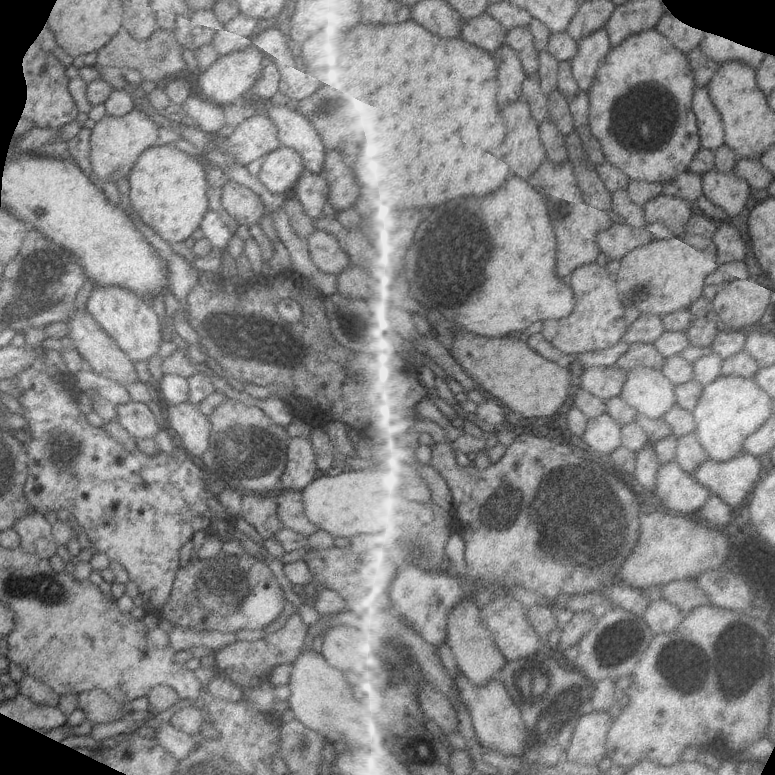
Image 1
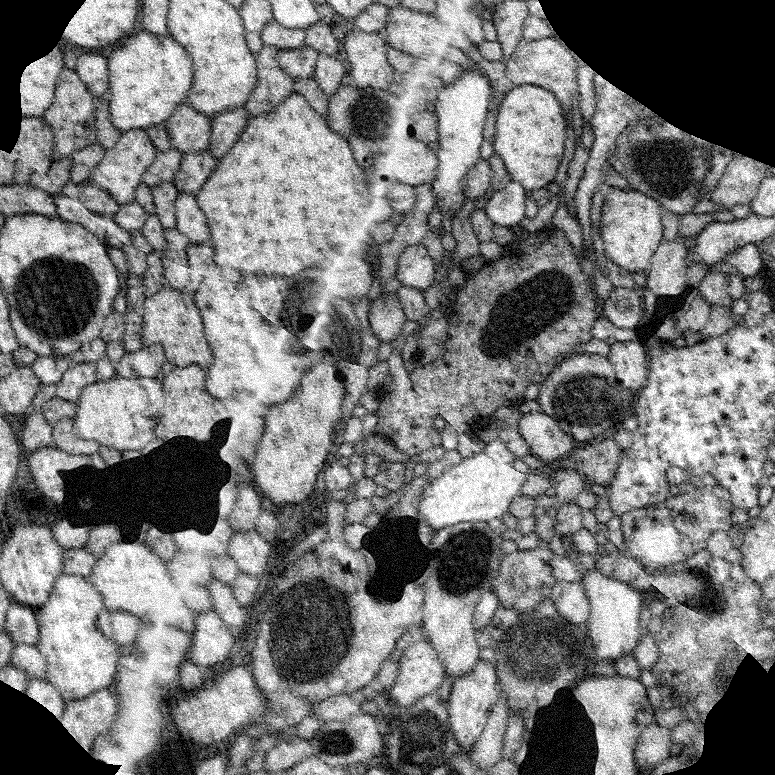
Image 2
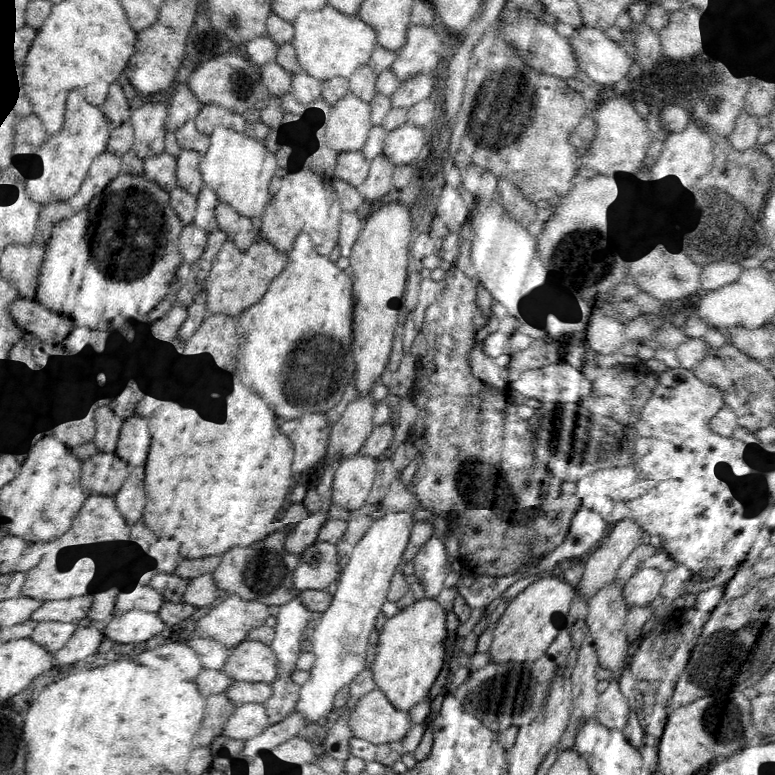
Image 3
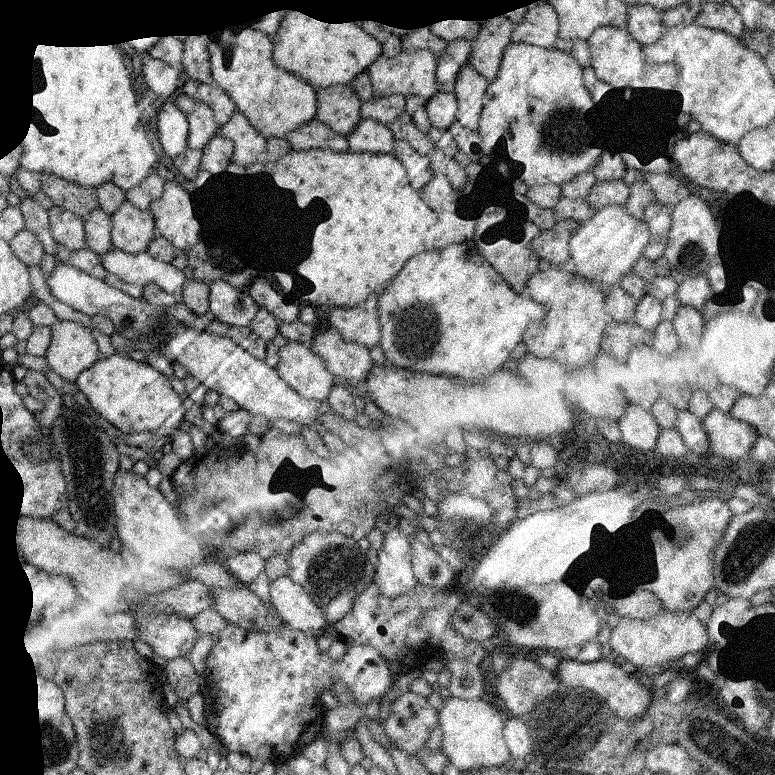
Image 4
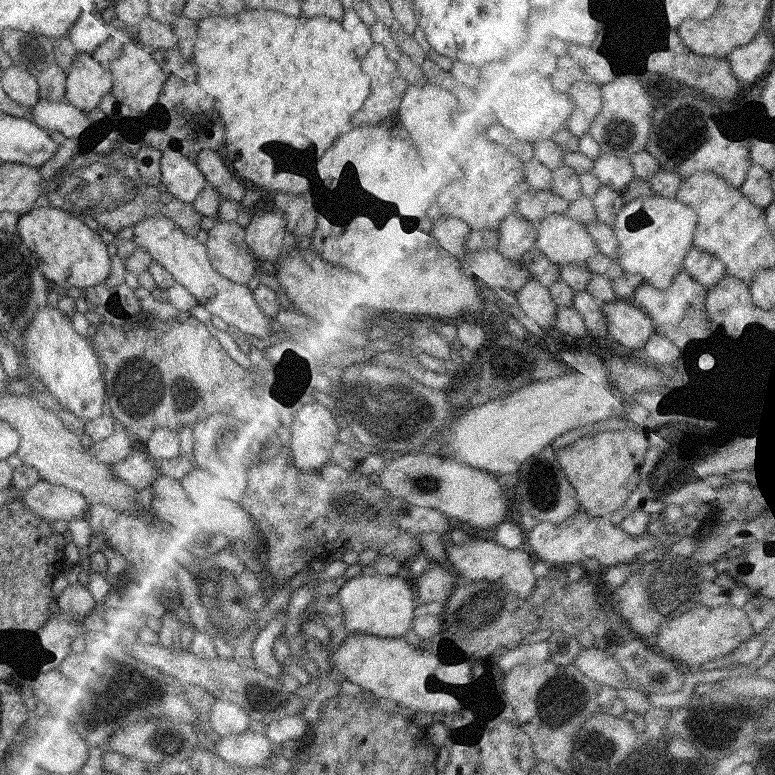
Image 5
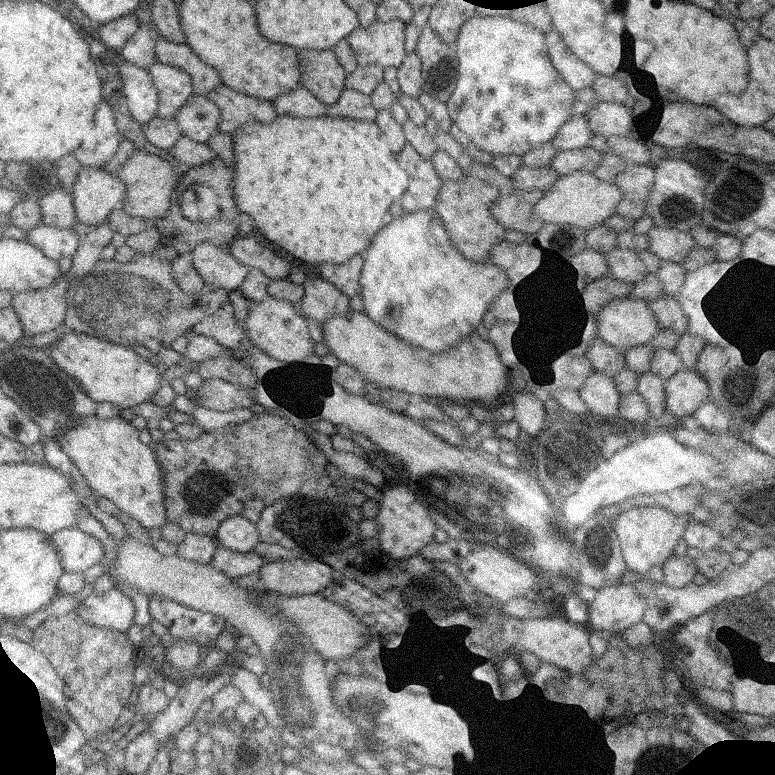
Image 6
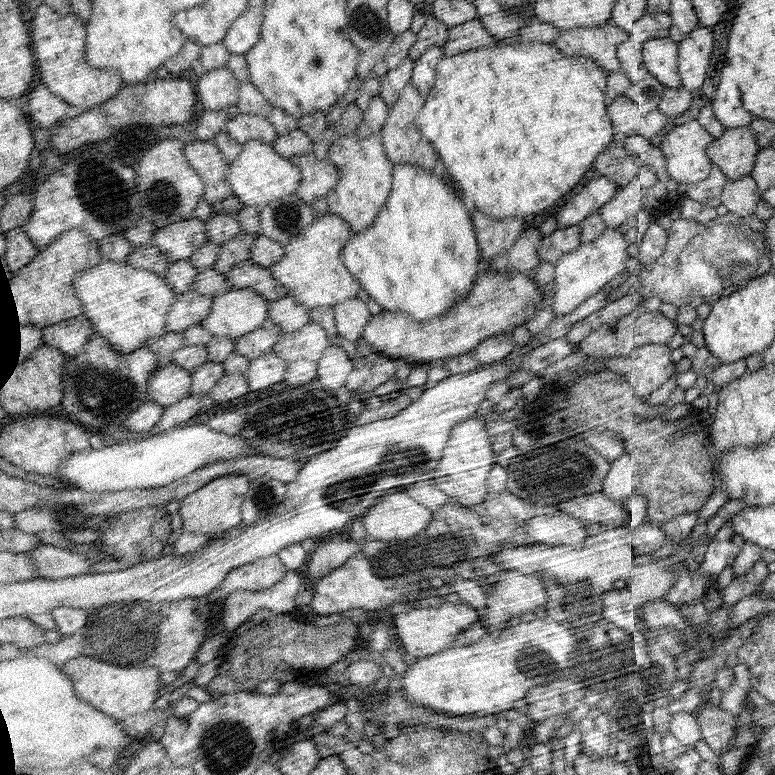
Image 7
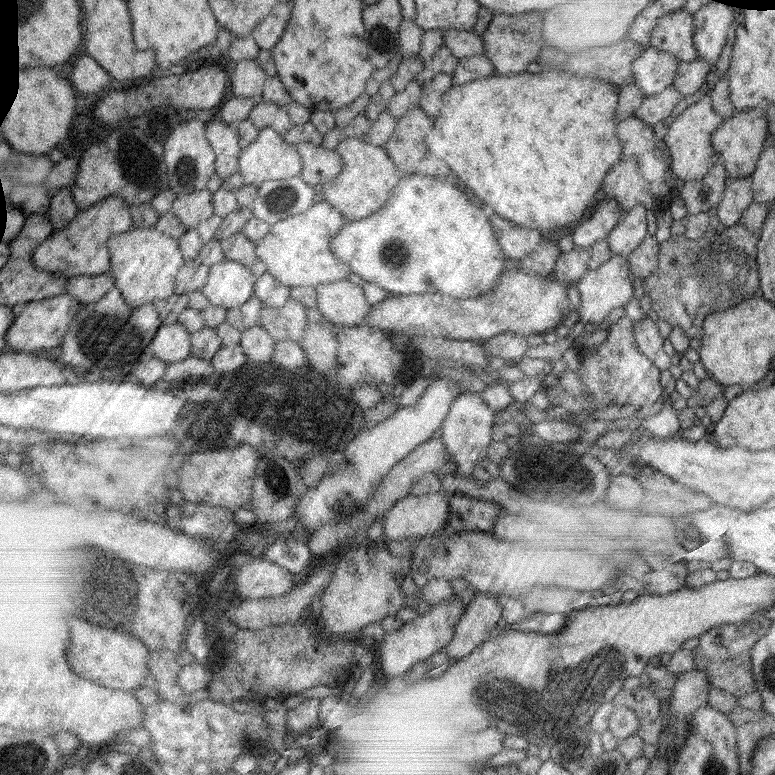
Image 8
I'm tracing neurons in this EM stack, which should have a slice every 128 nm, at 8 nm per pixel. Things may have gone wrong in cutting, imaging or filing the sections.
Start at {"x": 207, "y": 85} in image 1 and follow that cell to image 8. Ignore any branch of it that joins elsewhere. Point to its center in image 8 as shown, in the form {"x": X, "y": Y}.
{"x": 741, "y": 138}

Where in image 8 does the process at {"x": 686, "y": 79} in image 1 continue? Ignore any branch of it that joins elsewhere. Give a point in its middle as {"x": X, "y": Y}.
{"x": 321, "y": 61}

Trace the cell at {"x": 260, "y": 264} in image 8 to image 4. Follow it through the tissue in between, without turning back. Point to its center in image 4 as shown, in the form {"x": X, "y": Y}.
{"x": 618, "y": 339}

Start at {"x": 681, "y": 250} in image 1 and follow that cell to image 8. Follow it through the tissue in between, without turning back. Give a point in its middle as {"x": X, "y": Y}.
{"x": 266, "y": 158}

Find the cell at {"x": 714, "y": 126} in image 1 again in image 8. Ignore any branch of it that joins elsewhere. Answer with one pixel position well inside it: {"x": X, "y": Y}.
{"x": 267, "y": 33}

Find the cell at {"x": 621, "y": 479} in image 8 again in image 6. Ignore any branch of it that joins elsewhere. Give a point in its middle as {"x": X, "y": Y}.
{"x": 238, "y": 535}

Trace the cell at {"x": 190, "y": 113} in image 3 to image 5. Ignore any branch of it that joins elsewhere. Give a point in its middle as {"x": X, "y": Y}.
{"x": 597, "y": 68}

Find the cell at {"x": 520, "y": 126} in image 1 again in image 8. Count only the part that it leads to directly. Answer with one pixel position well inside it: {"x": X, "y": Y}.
{"x": 406, "y": 150}

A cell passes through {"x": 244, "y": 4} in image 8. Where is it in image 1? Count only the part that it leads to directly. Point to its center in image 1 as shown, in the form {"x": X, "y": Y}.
{"x": 750, "y": 128}

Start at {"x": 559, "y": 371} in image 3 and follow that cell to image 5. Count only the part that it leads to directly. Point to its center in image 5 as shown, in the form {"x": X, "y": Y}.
{"x": 312, "y": 438}

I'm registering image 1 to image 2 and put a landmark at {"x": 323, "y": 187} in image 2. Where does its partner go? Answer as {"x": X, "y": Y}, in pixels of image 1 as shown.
{"x": 393, "y": 125}

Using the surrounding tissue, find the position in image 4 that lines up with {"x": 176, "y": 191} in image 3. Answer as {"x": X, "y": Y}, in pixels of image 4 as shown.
{"x": 598, "y": 184}

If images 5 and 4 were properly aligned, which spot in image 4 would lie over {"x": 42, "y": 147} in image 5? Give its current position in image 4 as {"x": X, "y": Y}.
{"x": 91, "y": 293}

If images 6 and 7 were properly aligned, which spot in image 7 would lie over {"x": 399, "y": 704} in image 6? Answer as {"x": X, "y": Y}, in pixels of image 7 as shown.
{"x": 491, "y": 660}

